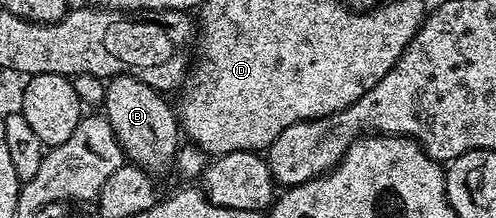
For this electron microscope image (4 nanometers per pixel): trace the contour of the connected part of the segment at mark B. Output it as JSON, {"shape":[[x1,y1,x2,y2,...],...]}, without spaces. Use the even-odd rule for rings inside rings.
{"shape":[[135,76,109,77,104,101,104,115,120,142,125,159,145,172,159,174,175,163,180,147,180,120,170,109,165,95,140,82]]}

